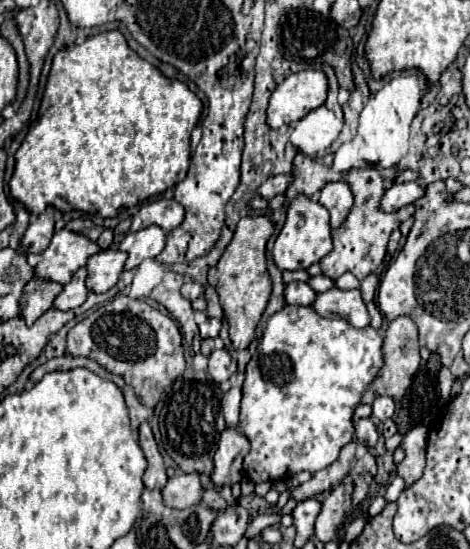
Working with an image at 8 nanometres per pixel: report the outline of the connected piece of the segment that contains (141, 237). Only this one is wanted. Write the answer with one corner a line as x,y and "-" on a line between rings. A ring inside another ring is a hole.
156,225
136,231
136,233
128,233
124,237
124,241
118,245
120,251
128,253
128,261
126,261
124,269
128,269
128,271
136,269
144,259
160,255
164,249
164,241
166,241
166,235

